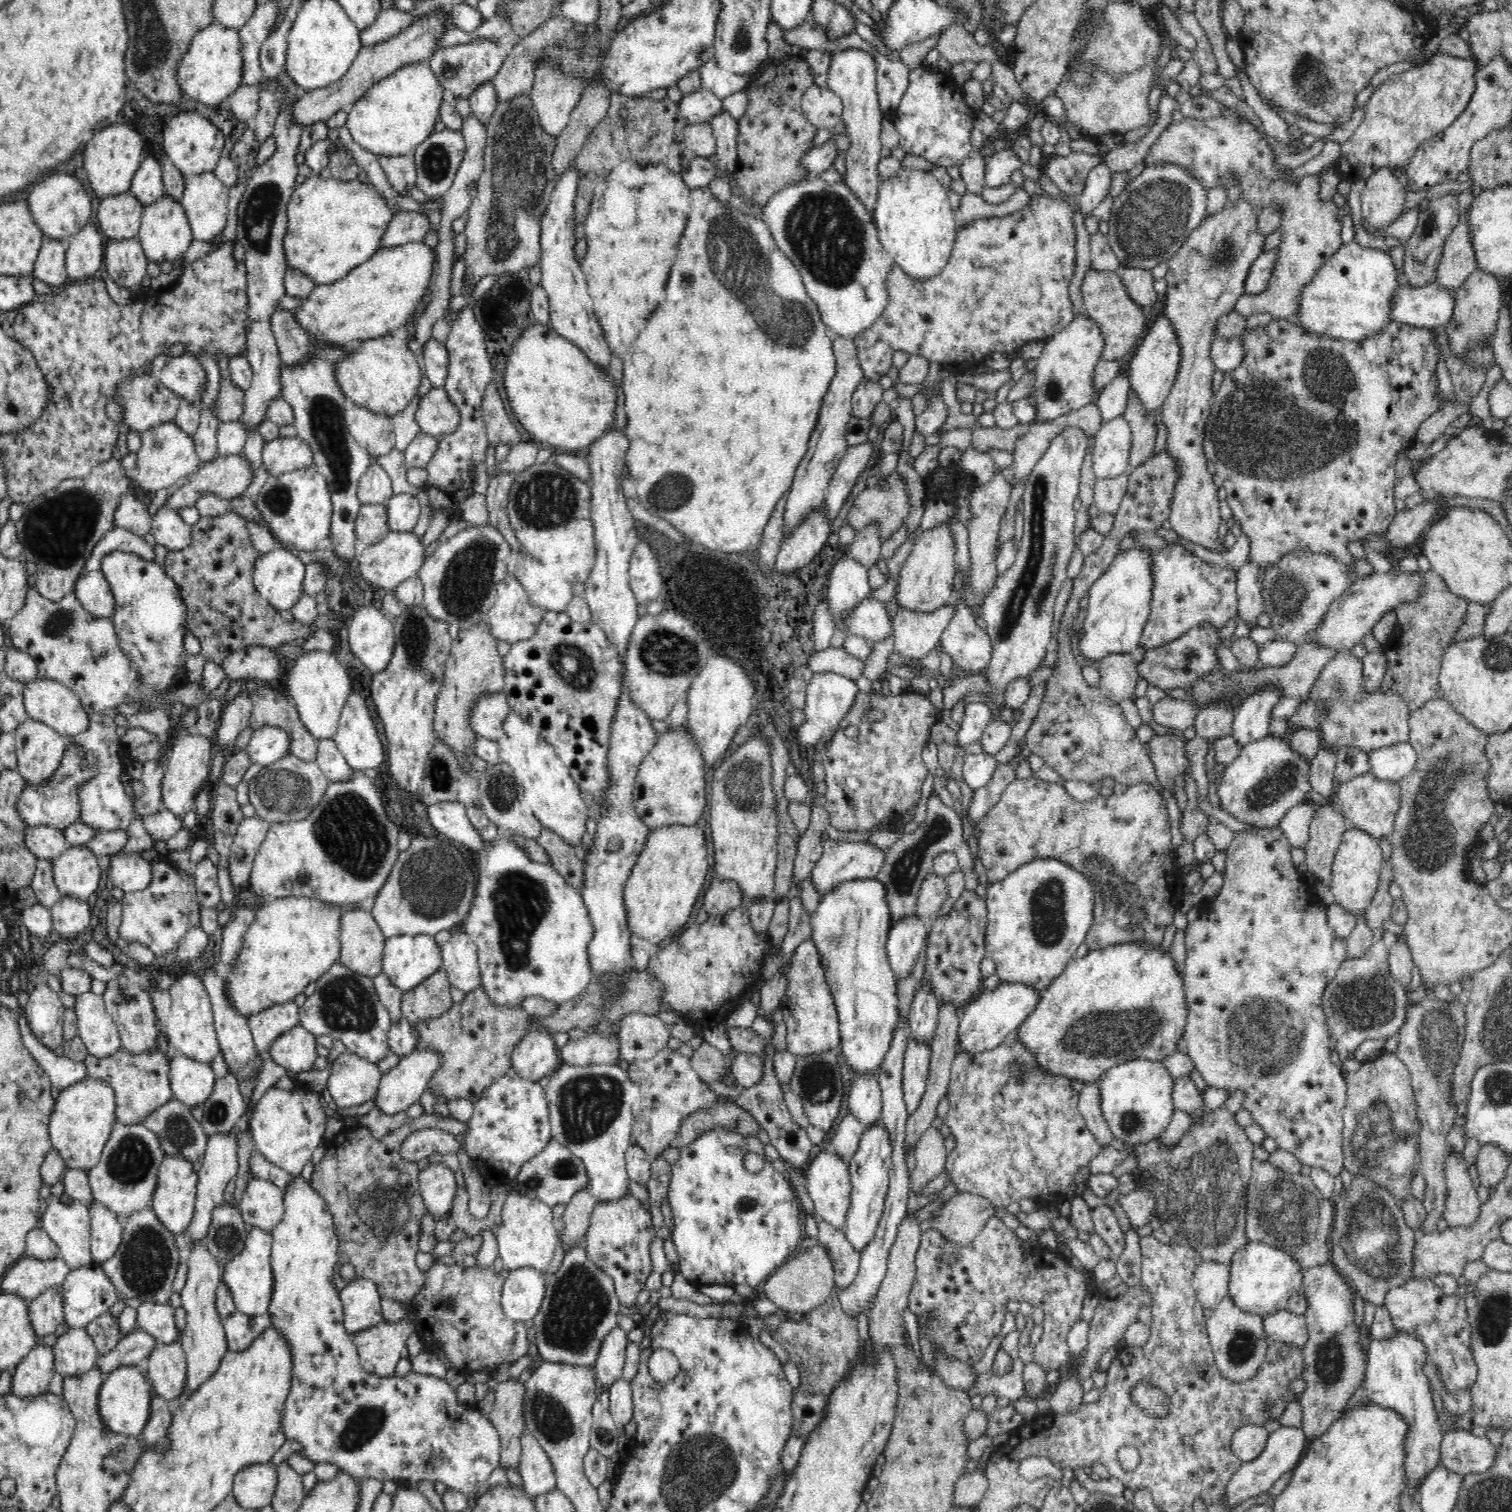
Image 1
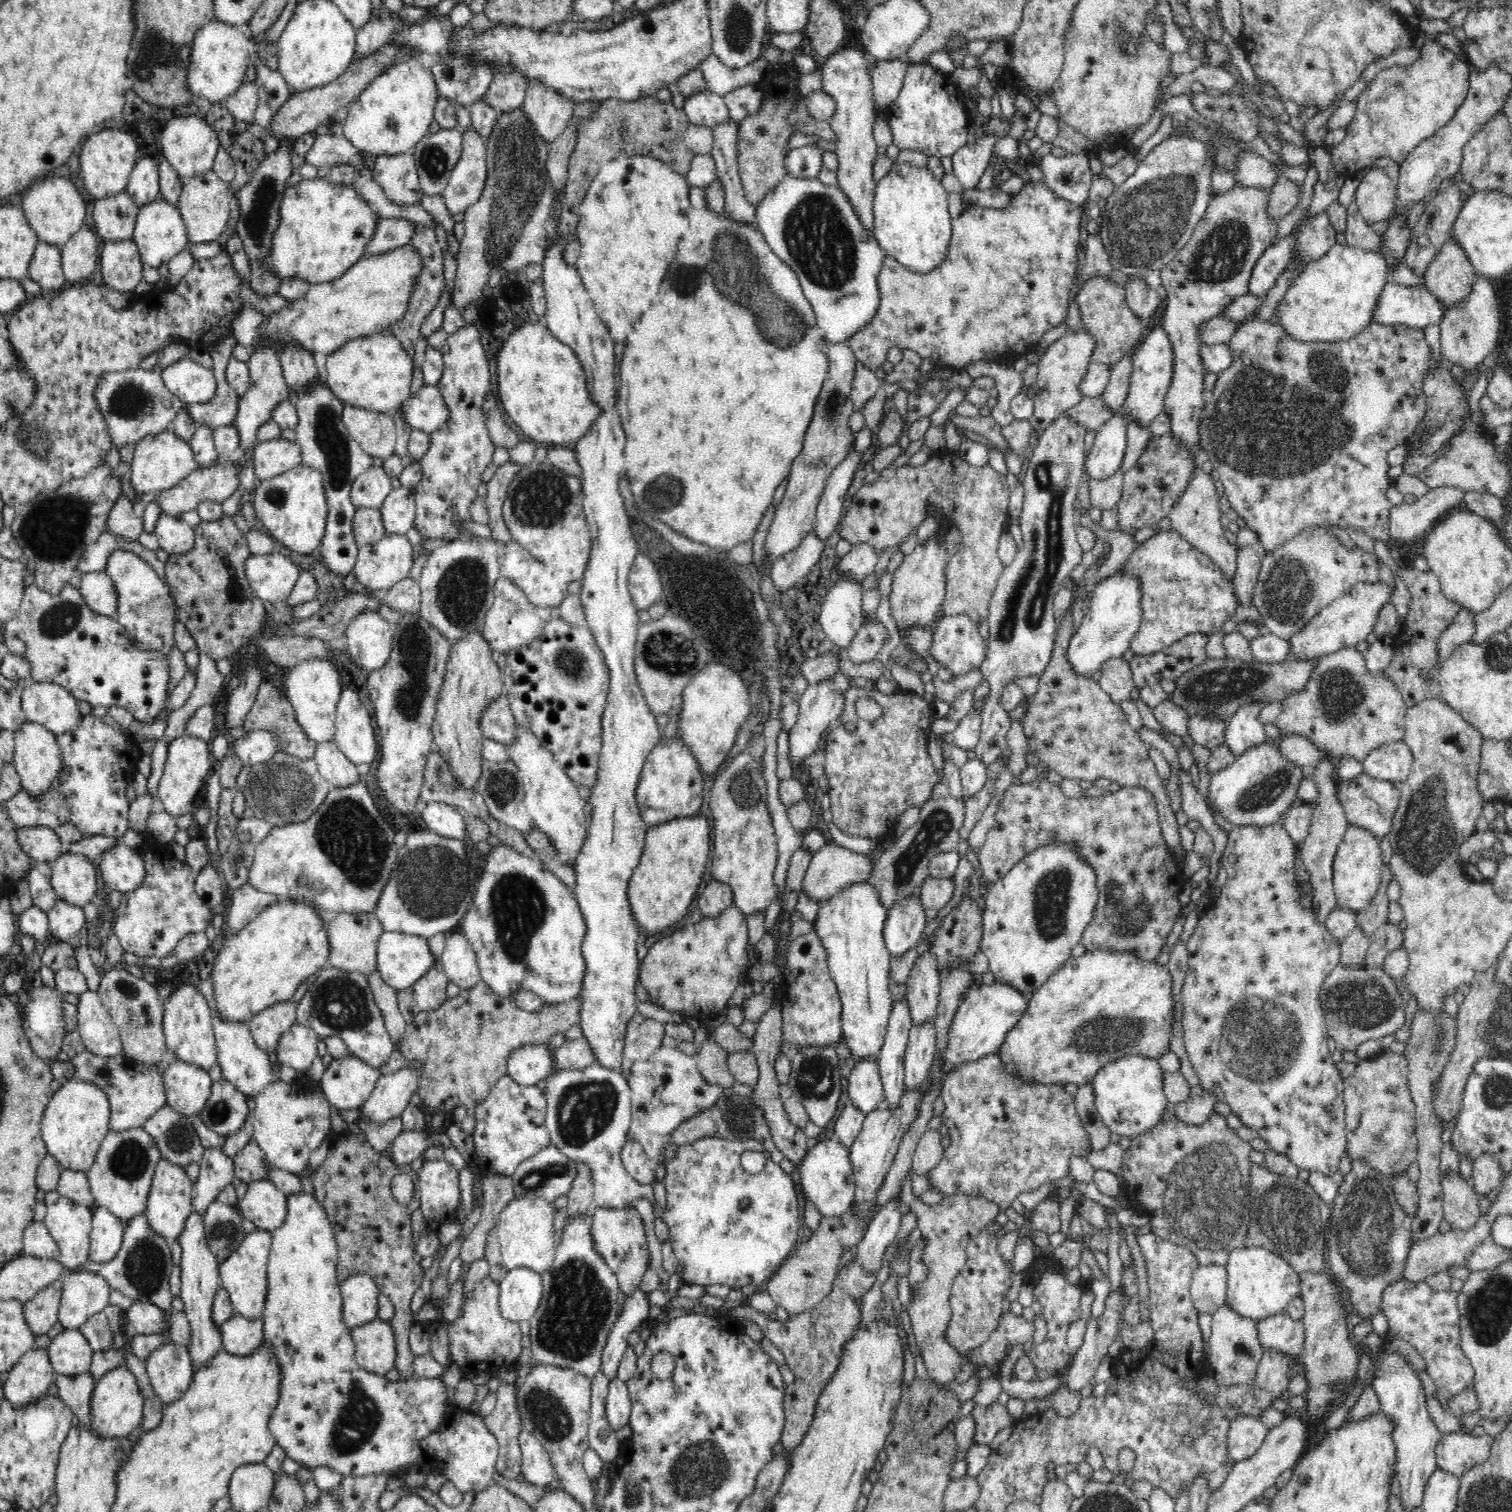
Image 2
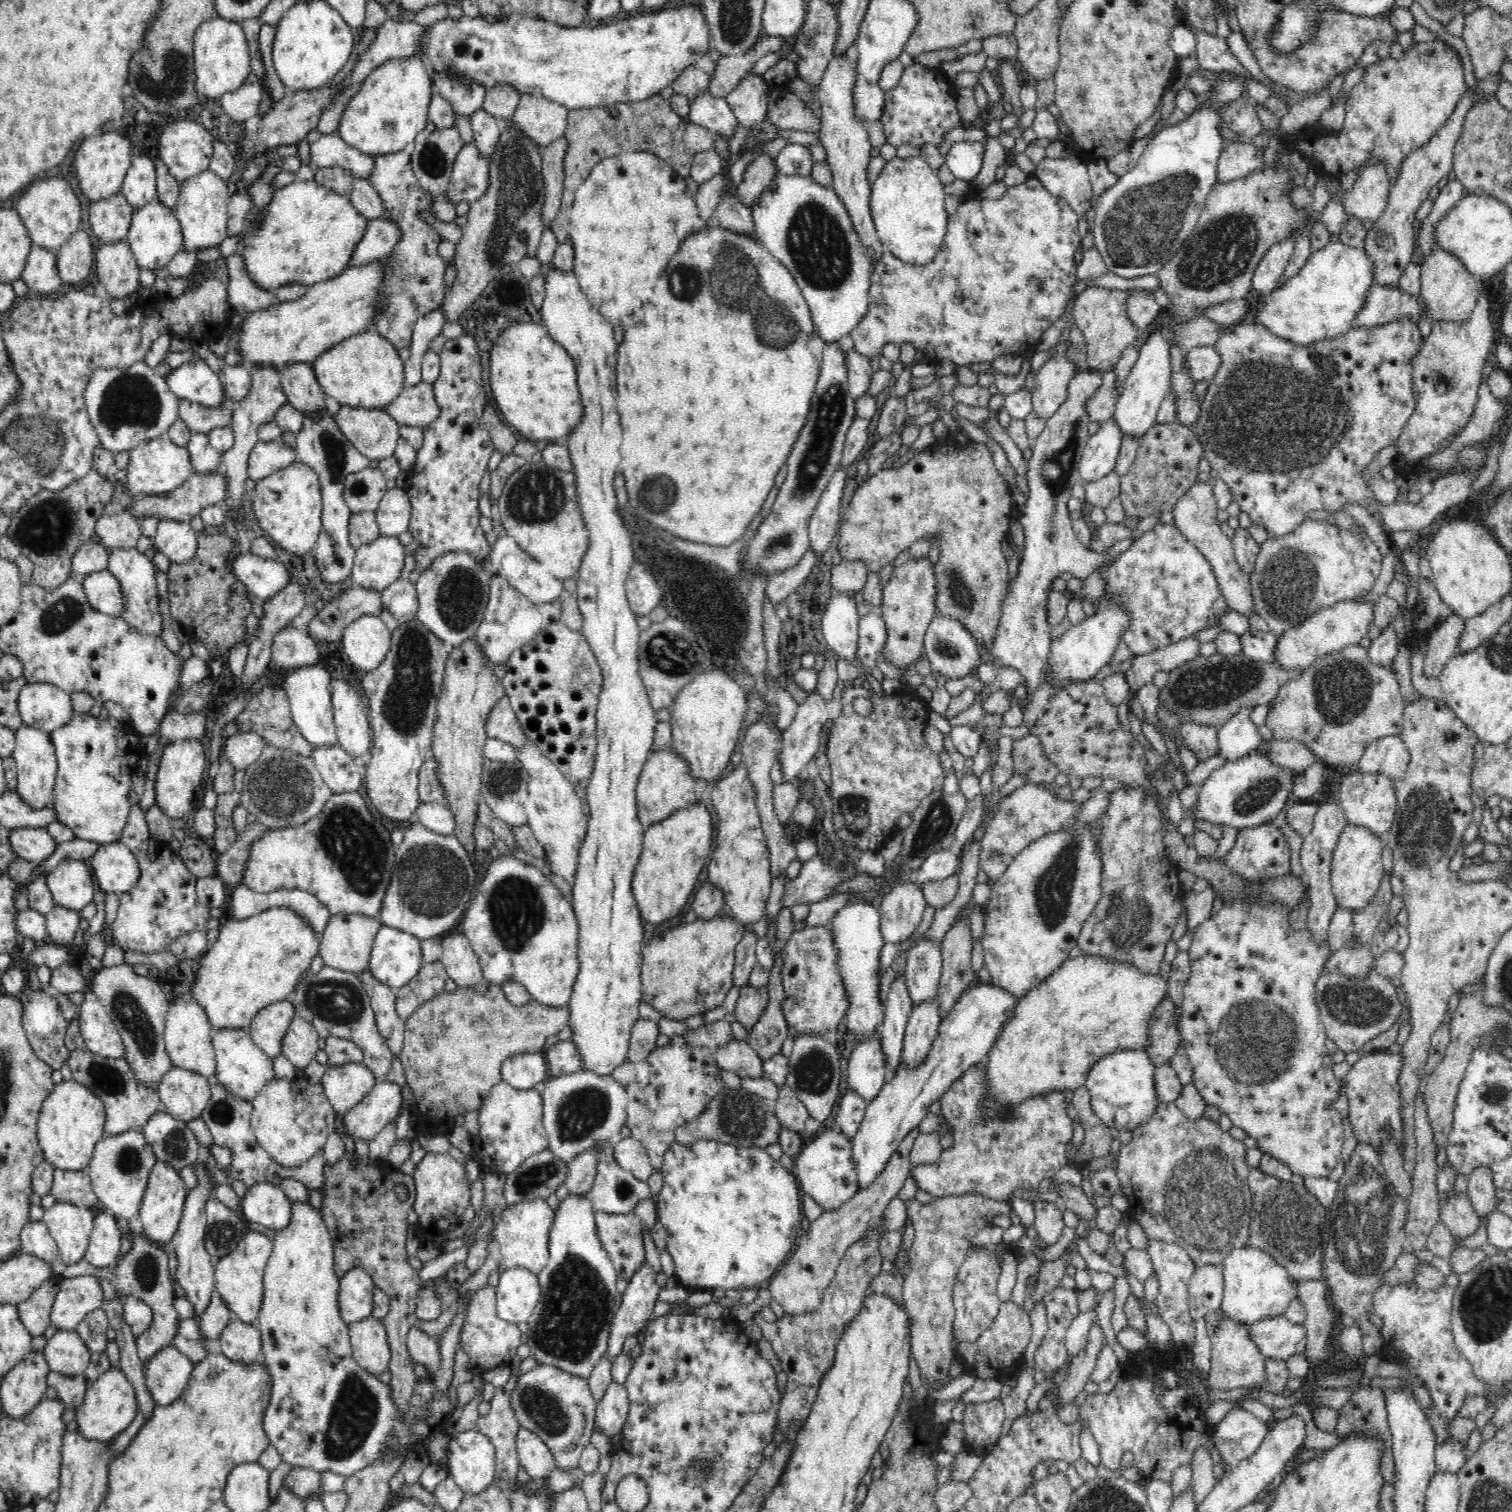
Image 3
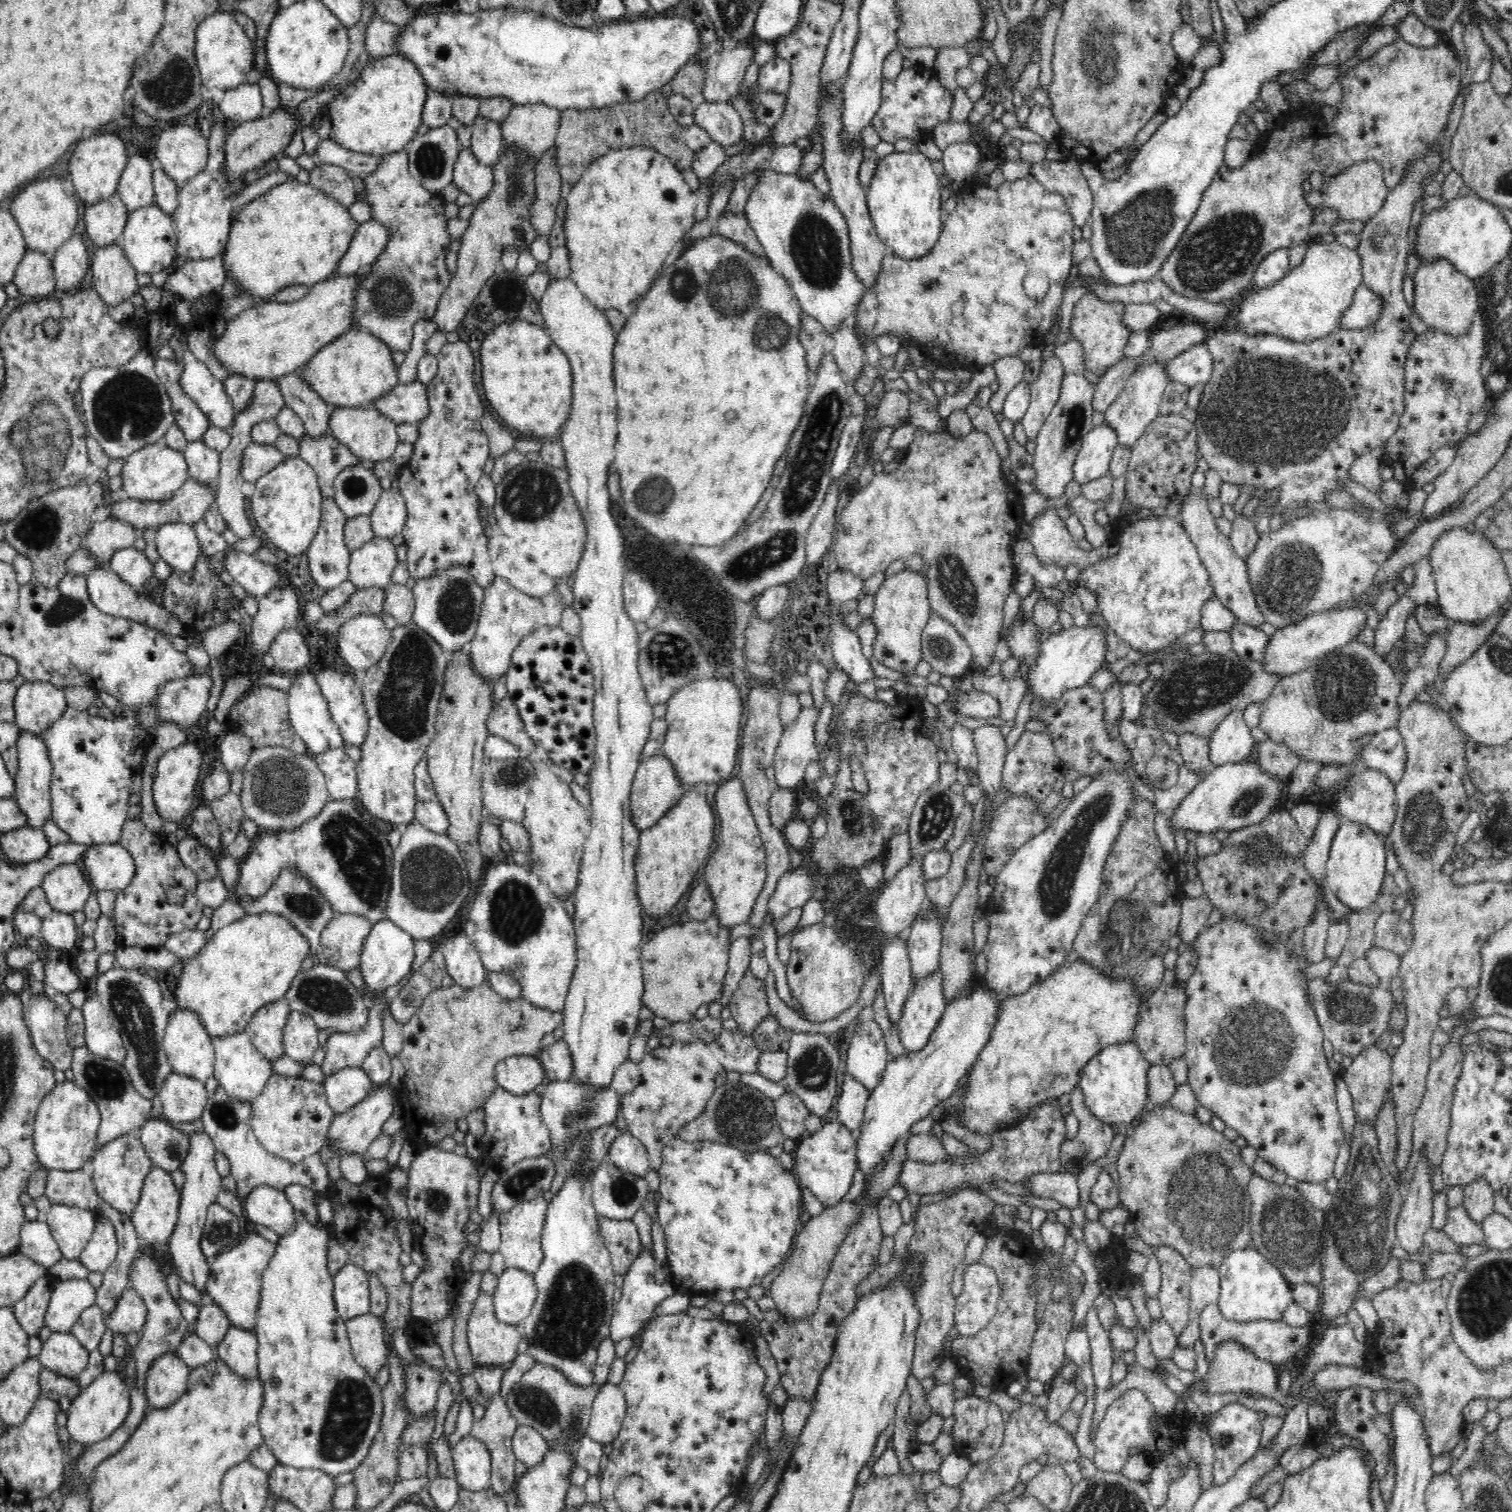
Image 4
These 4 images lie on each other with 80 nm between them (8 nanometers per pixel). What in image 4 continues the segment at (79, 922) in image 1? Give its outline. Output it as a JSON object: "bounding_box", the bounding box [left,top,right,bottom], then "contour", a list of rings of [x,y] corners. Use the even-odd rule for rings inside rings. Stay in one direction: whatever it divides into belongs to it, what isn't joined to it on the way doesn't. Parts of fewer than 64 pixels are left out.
{"bounding_box":[40,910,78,957],"contour":[[[53,910],[42,919],[40,940],[47,942],[44,946],[48,951],[67,957],[67,954],[76,946],[76,938],[78,938],[76,928],[76,922],[71,914]]]}

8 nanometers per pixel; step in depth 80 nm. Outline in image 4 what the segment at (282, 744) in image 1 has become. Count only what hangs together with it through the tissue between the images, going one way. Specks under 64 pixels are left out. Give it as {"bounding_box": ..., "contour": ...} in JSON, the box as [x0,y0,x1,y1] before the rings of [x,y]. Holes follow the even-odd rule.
{"bounding_box":[220,732,255,773],"contour":[[[229,732],[220,738],[220,760],[228,773],[243,771],[251,760],[250,754],[255,748],[250,744],[250,737],[242,733]]]}

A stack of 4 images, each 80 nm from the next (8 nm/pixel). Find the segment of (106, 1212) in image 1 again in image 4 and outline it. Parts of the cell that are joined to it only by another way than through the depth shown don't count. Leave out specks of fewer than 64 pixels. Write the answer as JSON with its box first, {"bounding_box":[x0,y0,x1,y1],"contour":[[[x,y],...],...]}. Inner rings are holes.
{"bounding_box":[79,1217,118,1272],"contour":[[[106,1217],[98,1218],[86,1249],[81,1252],[79,1262],[89,1272],[106,1272],[108,1267],[116,1261],[118,1244],[114,1225]]]}

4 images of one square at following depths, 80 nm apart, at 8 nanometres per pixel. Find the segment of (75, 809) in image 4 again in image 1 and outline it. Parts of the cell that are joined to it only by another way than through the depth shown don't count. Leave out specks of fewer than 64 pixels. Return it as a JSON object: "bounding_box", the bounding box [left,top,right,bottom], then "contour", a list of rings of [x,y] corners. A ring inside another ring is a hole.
{"bounding_box":[65,721,134,831],"contour":[[[89,721],[86,730],[76,735],[68,735],[65,740],[69,746],[81,750],[84,767],[94,773],[90,780],[75,787],[79,808],[77,820],[97,831],[126,830],[130,826],[134,798],[126,795],[124,783],[120,782],[120,774],[124,772],[124,766],[132,760],[128,758],[128,750],[120,746],[120,737],[116,734],[116,729],[112,728],[112,725]]]}

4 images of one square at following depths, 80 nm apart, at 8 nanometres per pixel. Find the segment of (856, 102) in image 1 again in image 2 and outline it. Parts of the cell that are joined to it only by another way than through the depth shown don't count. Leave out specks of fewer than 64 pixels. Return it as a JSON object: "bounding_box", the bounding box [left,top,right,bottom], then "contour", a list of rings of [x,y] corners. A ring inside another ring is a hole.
{"bounding_box":[822,46,878,232],"contour":[[[844,46],[832,53],[822,68],[822,90],[834,97],[836,112],[830,118],[830,125],[836,136],[840,138],[836,144],[838,154],[838,187],[848,197],[850,206],[855,209],[860,222],[867,232],[874,230],[873,202],[877,182],[873,178],[873,167],[878,158],[877,144],[872,132],[876,122],[875,98],[870,69],[862,51]]]}

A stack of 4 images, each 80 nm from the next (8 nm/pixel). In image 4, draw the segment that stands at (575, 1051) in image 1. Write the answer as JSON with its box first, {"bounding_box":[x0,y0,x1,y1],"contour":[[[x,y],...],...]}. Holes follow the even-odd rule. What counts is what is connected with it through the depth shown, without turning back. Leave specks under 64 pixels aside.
{"bounding_box":[538,1041,574,1081],"contour":[[[556,1041],[549,1047],[543,1048],[538,1057],[542,1067],[544,1067],[547,1081],[568,1080],[571,1078],[574,1065],[572,1065],[570,1049],[567,1048],[566,1042]]]}

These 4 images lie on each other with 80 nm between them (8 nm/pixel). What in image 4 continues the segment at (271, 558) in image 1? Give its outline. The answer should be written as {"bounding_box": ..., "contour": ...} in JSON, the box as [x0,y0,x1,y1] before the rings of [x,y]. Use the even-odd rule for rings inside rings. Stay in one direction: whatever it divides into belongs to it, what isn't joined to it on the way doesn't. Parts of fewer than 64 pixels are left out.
{"bounding_box":[221,551,285,599],"contour":[[[234,551],[221,563],[236,584],[240,584],[249,595],[257,599],[285,583],[283,574],[275,565],[262,563],[254,554]]]}

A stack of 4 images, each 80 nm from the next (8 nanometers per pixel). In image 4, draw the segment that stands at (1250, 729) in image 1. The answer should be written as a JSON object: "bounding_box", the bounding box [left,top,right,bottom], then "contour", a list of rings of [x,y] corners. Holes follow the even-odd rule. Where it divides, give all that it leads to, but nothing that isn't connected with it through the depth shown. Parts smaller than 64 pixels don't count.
{"bounding_box":[1207,710,1256,767],"contour":[[[1240,710],[1228,714],[1210,734],[1207,756],[1212,767],[1236,764],[1253,757],[1256,740]]]}

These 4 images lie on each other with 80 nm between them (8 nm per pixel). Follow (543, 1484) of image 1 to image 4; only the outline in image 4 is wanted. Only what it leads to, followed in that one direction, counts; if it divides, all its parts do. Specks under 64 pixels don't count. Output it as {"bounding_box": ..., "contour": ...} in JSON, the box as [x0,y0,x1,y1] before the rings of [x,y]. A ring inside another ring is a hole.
{"bounding_box":[512,1425,548,1468],"contour":[[[518,1425],[512,1438],[512,1451],[526,1468],[542,1462],[548,1443],[544,1437],[530,1426]]]}

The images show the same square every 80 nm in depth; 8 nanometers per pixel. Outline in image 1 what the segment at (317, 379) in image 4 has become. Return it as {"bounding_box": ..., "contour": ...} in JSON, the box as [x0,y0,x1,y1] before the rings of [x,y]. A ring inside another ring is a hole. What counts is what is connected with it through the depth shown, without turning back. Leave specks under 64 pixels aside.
{"bounding_box":[333,334,422,417],"contour":[[[392,334],[374,339],[364,339],[356,343],[357,345],[350,347],[347,353],[333,364],[333,376],[339,392],[342,392],[342,396],[346,396],[355,405],[375,413],[382,413],[389,417],[398,414],[417,396],[418,386],[422,380],[418,357],[407,347],[406,341],[394,337]]]}

